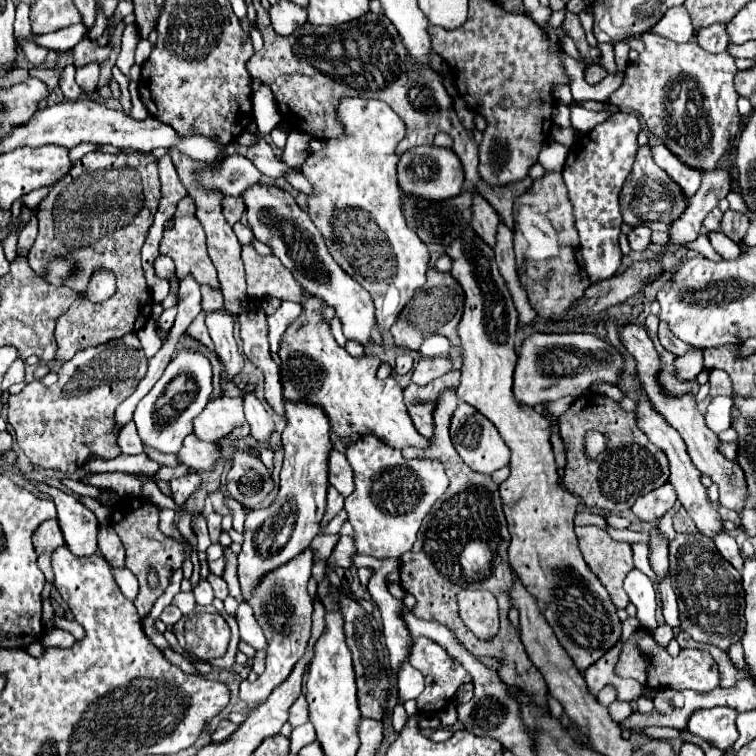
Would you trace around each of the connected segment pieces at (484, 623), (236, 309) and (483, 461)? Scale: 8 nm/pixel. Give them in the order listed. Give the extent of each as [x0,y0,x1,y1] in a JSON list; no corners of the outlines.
[[457,588,499,640],[171,150,247,316],[449,402,509,474]]

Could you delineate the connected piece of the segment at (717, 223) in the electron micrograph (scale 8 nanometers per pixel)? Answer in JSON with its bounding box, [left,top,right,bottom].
[703,208,723,232]

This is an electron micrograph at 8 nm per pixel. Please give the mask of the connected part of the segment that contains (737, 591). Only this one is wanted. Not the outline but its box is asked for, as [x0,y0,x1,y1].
[669,534,745,650]

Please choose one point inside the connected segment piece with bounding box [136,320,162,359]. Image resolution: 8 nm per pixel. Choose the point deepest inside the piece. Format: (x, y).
(151, 343)

